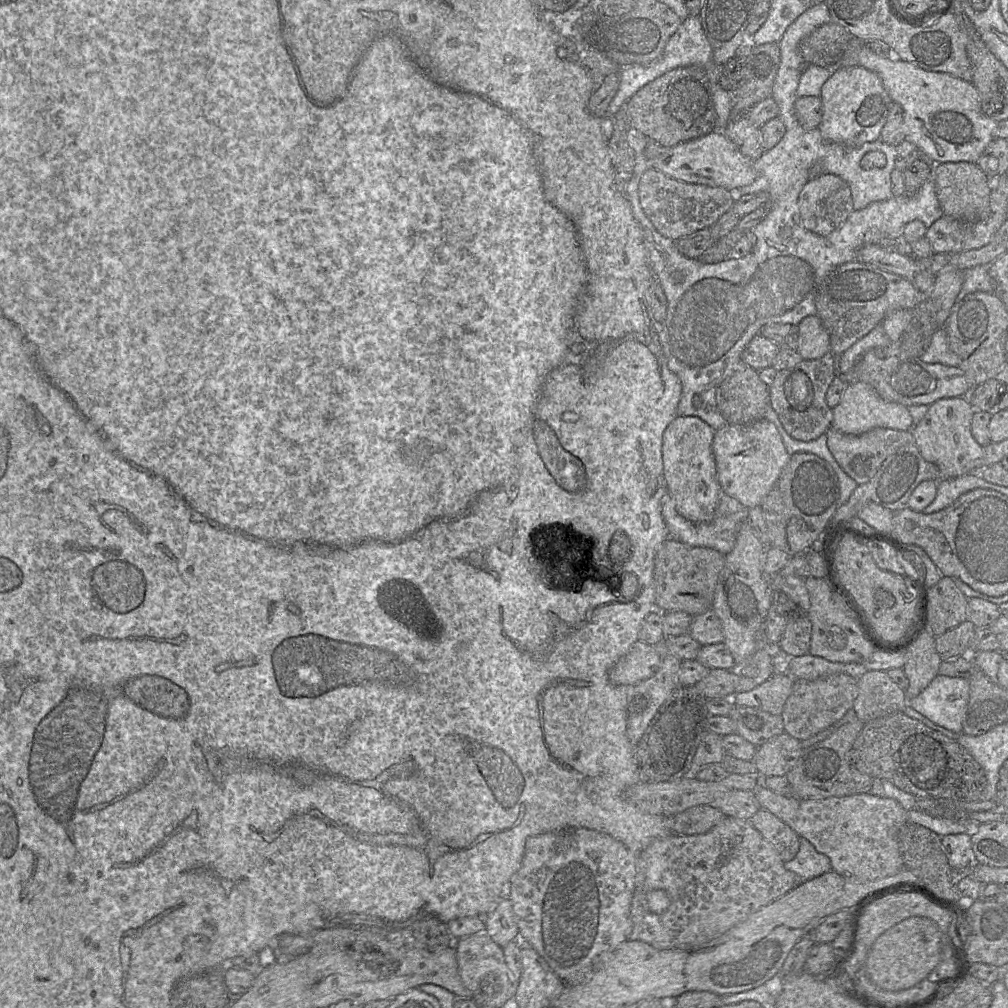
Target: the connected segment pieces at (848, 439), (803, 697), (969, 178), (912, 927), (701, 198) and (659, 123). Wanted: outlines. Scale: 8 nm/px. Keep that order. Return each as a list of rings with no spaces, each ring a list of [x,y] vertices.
[[[832,426],[826,431],[827,445],[844,472],[858,485],[869,482],[877,473],[883,462],[901,447],[913,443],[912,430],[891,428],[874,428],[859,435],[844,434]]]
[[[847,674],[831,675],[816,680],[795,680],[792,692],[781,713],[784,732],[799,741],[816,735],[853,708],[857,693],[858,680]]]
[[[947,162],[934,167],[933,177],[936,194],[944,215],[967,221],[977,222],[988,217],[990,212],[989,176],[976,163]]]
[[[910,917],[880,935],[866,958],[866,970],[871,981],[886,991],[911,988],[926,979],[938,965],[941,954],[941,931],[925,917]]]
[[[653,167],[643,173],[639,183],[639,200],[644,213],[660,234],[675,242],[712,227],[733,207],[736,199],[736,194],[725,188],[682,182]]]
[[[699,65],[672,69],[647,83],[629,99],[627,112],[631,128],[666,148],[716,131],[717,114],[710,81],[705,68]]]

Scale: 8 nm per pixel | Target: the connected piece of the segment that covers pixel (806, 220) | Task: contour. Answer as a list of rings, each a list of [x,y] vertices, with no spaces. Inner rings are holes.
[[[830,173],[807,182],[800,192],[798,206],[804,227],[821,236],[840,228],[854,210],[848,184]]]

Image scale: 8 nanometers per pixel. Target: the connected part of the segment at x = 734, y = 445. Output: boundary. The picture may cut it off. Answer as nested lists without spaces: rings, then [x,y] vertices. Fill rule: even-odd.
[[[766,418],[746,425],[726,424],[715,432],[712,451],[723,493],[747,508],[761,505],[790,459],[776,426]]]

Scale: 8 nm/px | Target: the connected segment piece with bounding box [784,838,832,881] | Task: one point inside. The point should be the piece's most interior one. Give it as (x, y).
(808, 863)

